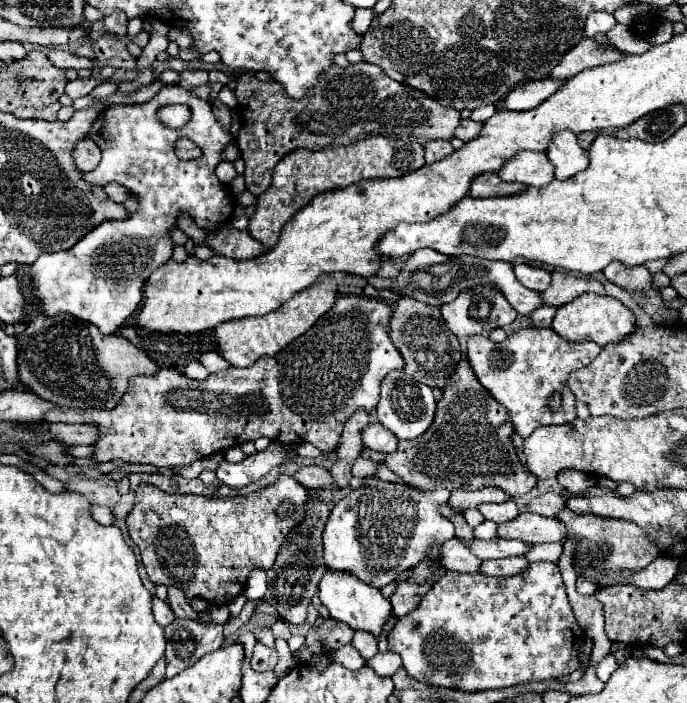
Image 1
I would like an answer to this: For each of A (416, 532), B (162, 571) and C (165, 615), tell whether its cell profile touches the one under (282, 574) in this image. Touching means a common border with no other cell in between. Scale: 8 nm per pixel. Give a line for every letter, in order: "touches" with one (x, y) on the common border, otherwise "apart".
A: touches (322, 542)
B: touches (290, 532)
C: apart

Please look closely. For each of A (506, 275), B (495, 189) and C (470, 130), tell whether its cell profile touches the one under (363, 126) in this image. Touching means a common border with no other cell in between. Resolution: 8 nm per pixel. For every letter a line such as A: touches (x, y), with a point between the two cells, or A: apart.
A: apart
B: apart
C: touches (456, 128)

